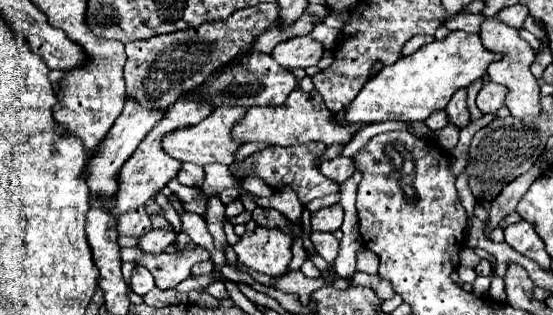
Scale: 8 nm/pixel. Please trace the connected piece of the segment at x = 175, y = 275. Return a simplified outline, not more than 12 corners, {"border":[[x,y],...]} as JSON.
{"border":[[122,247],[122,261],[136,261],[156,277],[174,289],[192,265],[212,259],[204,247],[148,255]]}

